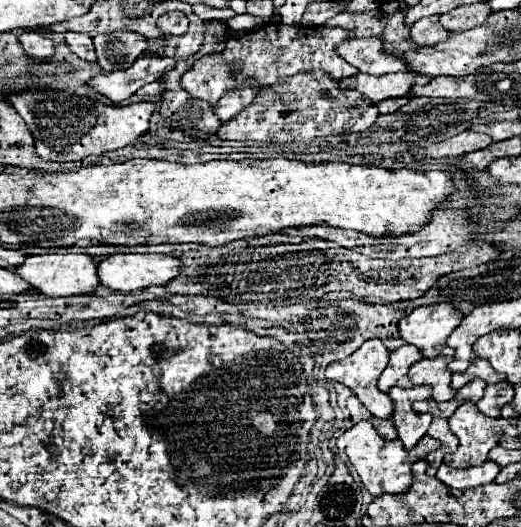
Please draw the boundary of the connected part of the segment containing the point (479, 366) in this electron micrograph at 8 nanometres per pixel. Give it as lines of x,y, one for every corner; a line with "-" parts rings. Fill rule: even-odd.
473,358
471,366
461,372
461,374
453,374
453,380
451,380
451,388
459,390
461,386
465,386
467,382
475,380
475,378
481,378
485,380
487,384
495,384
495,382
501,382
503,380
503,374
495,372
493,366
487,362
487,360
481,360
481,358

